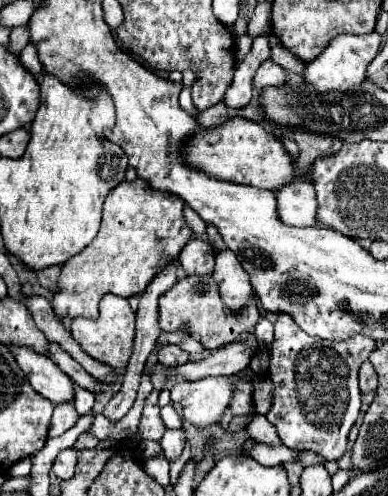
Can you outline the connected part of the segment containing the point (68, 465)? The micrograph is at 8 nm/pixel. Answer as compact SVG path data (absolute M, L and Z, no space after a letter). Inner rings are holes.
M72 447L72 449L64 449L58 453L54 465L52 465L52 473L58 477L58 479L70 479L76 471L76 463L78 463L78 451Z

